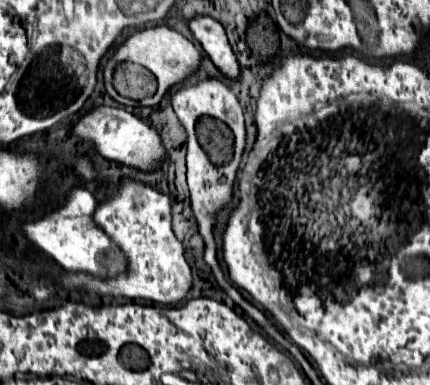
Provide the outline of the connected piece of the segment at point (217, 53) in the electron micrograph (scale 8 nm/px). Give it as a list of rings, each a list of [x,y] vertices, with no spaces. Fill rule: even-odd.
[[[196,17],[190,21],[190,31],[200,41],[202,49],[208,53],[208,57],[218,67],[218,71],[230,81],[238,81],[240,65],[226,39],[224,27],[210,17]]]

